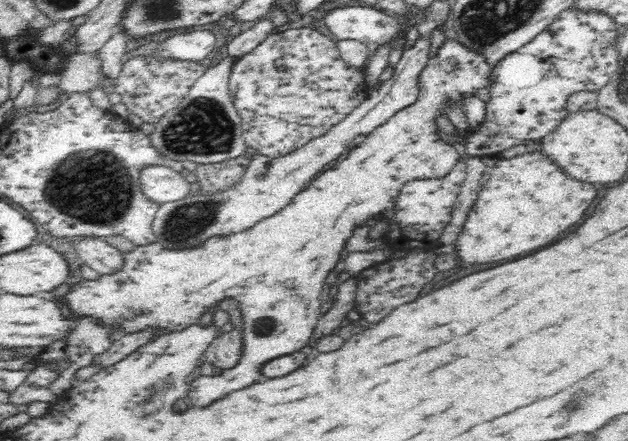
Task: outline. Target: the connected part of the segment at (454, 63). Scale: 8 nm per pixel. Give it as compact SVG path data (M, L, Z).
M450 35L440 46L433 49L433 54L424 67L424 71L418 81L420 91L418 101L404 111L398 111L392 119L388 119L384 125L376 127L366 139L357 146L353 146L346 159L338 163L336 171L328 167L318 177L296 195L296 199L276 217L264 219L264 223L256 225L252 231L244 232L244 235L235 234L228 238L215 238L208 240L202 247L196 249L184 249L184 251L168 251L158 242L147 246L136 246L132 251L124 253L125 265L122 273L116 275L96 276L92 280L78 281L75 279L70 290L60 302L62 308L78 315L96 316L104 322L124 323L119 327L123 334L138 333L147 327L158 326L159 335L171 331L180 331L193 323L203 313L212 312L220 306L222 301L238 302L241 311L243 348L238 363L231 368L219 369L218 373L210 369L195 376L189 382L188 395L194 405L206 407L214 403L216 399L244 389L256 381L262 379L262 369L274 359L284 355L290 355L298 350L305 350L313 344L313 336L316 324L320 319L320 290L332 267L338 261L338 253L344 247L346 239L352 235L354 225L366 221L368 217L376 215L376 211L394 207L396 195L408 179L428 179L428 177L445 176L459 160L460 151L454 151L452 147L458 147L454 140L444 141L436 137L436 125L434 117L446 113L448 101L459 107L464 96L472 96L478 89L488 87L491 66L486 65L485 59L460 45Z

